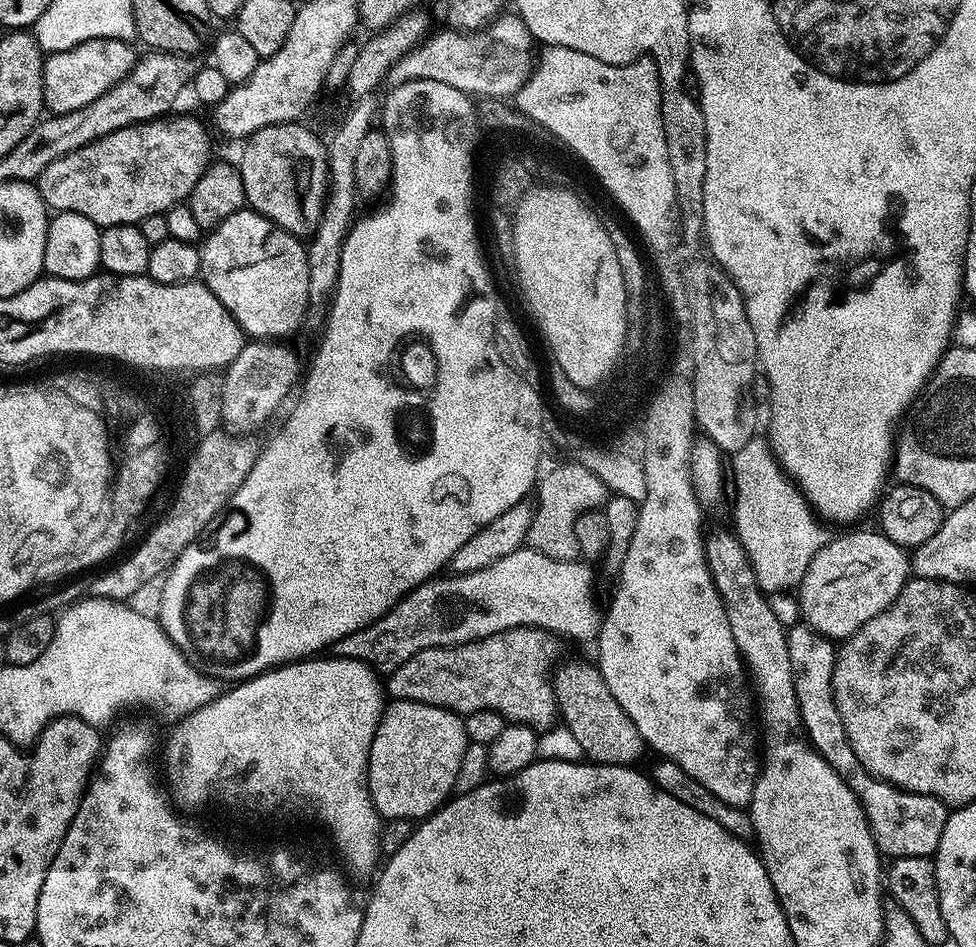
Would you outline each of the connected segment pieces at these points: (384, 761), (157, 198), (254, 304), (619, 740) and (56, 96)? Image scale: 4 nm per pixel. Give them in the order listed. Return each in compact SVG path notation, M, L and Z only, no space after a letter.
M392 700L381 714L367 760L372 804L385 821L419 822L453 795L470 741L464 721L449 708L417 700Z
M176 115L119 128L114 130L114 134L106 134L58 158L58 162L50 162L50 166L46 166L38 181L40 197L49 209L82 214L82 218L90 218L90 222L94 222L101 229L119 224L139 225L140 220L150 218L150 214L166 213L175 204L185 203L198 178L202 178L208 165L213 163L214 156L212 140L208 137L203 122L192 116Z
M245 206L239 212L230 214L226 222L211 229L203 237L199 249L199 279L212 291L214 298L218 298L222 306L226 306L228 313L236 319L242 331L249 337L284 338L282 336L294 331L303 320L304 311L310 308L310 274L307 266L308 253L301 237L282 230L274 221L259 216Z
M563 664L555 671L553 688L556 691L556 706L559 719L563 727L578 738L578 743L582 745L585 757L593 764L622 764L625 766L639 765L639 760L646 753L646 745L642 734L638 734L638 726L634 726L632 719L618 706L618 698L610 694L606 682L602 678L599 667L588 664Z
M94 38L70 50L53 52L45 59L43 68L44 107L49 113L59 114L85 108L94 98L106 94L130 72L138 59L138 52L127 40Z

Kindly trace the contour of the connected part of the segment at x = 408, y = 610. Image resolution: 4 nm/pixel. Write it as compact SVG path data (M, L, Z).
M527 546L498 558L490 566L473 572L440 574L419 584L414 591L403 596L380 620L370 627L346 634L334 645L337 657L358 659L380 674L391 674L398 670L414 654L431 648L450 648L453 644L468 644L490 634L498 634L511 628L545 628L559 637L570 636L574 640L595 641L600 634L602 608L596 605L596 580L587 563L579 559L558 561Z

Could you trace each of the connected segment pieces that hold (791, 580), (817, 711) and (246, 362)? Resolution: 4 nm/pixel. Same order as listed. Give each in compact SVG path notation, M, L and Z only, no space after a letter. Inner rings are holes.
M753 438L750 442L746 442L746 446L742 446L742 450L735 452L731 460L730 484L731 487L732 484L736 487L736 509L732 512L733 518L736 519L735 531L752 532L752 541L747 541L746 547L748 560L752 564L758 586L765 594L787 593L802 582L814 554L818 554L822 543L819 528L821 525L810 509L808 501L777 464L767 439Z
M803 622L793 624L787 629L787 634L794 690L798 698L804 731L807 732L816 753L844 779L846 786L850 786L850 790L858 798L868 819L868 825L872 828L876 847L888 858L931 857L942 838L942 830L950 815L949 809L941 800L936 800L932 796L902 792L885 780L869 774L866 766L858 762L858 754L854 754L846 738L836 698L832 694L832 671L836 669L837 645Z
M252 340L245 343L241 354L227 366L223 375L222 416L228 425L254 426L268 419L283 402L284 398L297 387L302 376L302 364L297 354L284 343L274 340Z

